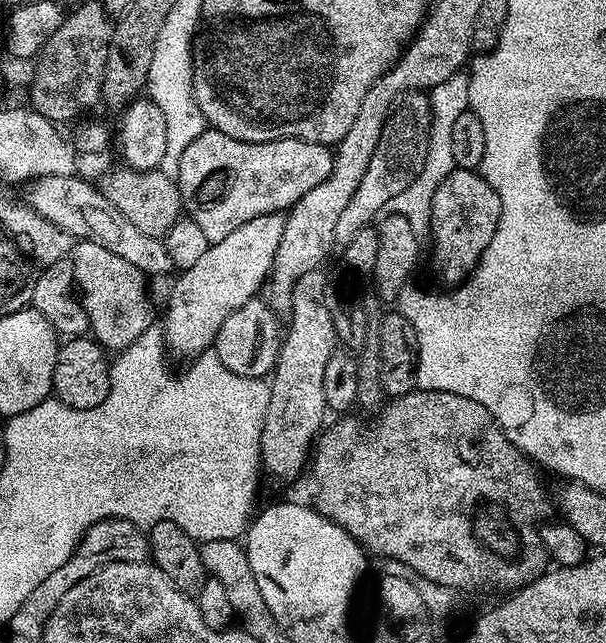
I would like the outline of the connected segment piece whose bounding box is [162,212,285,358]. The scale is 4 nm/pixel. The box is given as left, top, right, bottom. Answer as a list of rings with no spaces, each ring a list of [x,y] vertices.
[[[279,212],[250,218],[250,222],[238,226],[238,230],[226,234],[226,238],[209,243],[202,259],[179,273],[180,277],[172,284],[168,309],[162,320],[164,343],[173,357],[195,358],[207,353],[215,345],[222,322],[226,322],[238,306],[257,299],[259,292],[256,291],[265,287],[274,254],[278,254],[284,221]]]

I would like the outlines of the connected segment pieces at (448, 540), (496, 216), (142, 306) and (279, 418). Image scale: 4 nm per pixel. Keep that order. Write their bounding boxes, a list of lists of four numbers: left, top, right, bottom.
[[310,390,550,590],[432,170,500,286],[70,240,154,350],[260,270,338,476]]

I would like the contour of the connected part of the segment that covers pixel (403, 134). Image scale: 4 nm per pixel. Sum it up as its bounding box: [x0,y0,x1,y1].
[334,91,432,246]

